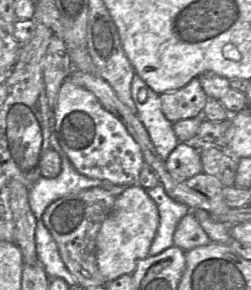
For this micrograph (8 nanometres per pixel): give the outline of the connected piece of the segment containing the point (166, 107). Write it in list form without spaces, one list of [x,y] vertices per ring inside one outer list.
[[[198,78],[180,89],[160,94],[162,112],[172,123],[203,113],[207,98]]]

